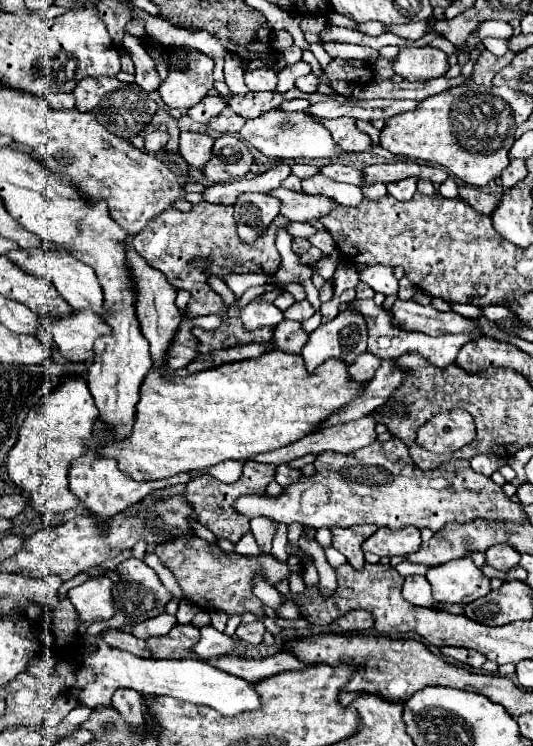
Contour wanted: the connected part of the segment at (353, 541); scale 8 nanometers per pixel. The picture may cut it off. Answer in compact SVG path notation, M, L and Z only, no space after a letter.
M375 524L351 526L351 528L331 528L333 548L337 548L349 560L349 564L359 570L365 564L361 544L363 544L363 540L367 540L375 532L377 532Z

